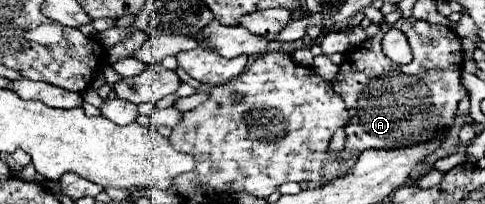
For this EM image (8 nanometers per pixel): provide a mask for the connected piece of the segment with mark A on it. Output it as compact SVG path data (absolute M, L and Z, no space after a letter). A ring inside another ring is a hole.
M401 18L395 24L395 28L399 28L407 36L409 46L413 50L413 60L409 64L397 66L395 74L391 76L391 60L381 52L381 40L383 40L383 34L387 32L387 26L381 24L381 30L373 38L363 40L361 44L353 46L345 54L339 66L339 72L333 80L333 90L343 98L351 114L351 120L345 126L345 132L349 134L349 138L345 140L345 150L361 152L367 148L399 148L399 146L419 144L423 142L423 138L427 140L429 136L433 136L441 124L445 126L453 124L457 116L457 104L467 94L461 84L463 48L461 48L457 34L451 28L443 24L429 24L417 18L409 18L409 20ZM351 128L357 130L357 138L351 138Z

